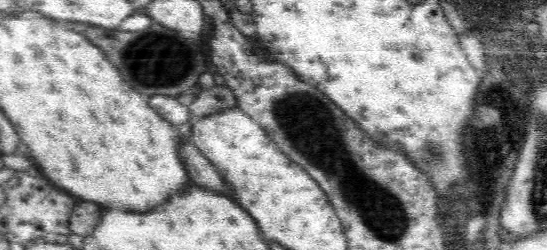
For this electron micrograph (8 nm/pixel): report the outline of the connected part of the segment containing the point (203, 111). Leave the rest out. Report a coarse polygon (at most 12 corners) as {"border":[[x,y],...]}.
{"border":[[226,86],[195,92],[192,120],[239,109]]}

